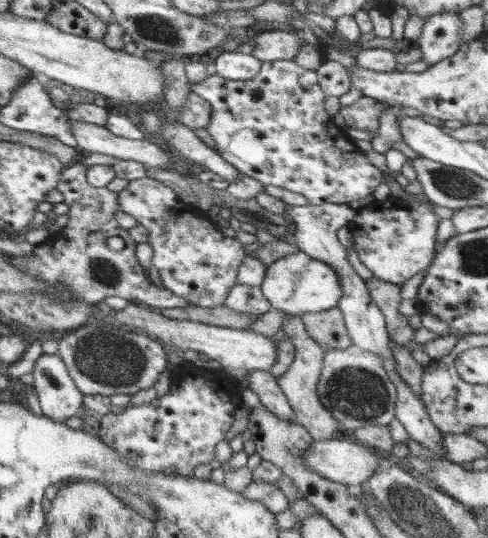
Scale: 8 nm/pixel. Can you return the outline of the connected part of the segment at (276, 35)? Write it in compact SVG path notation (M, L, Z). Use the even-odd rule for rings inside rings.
M272 30L259 33L248 42L243 43L241 52L251 54L261 62L276 60L293 60L301 47L301 38L296 33Z

